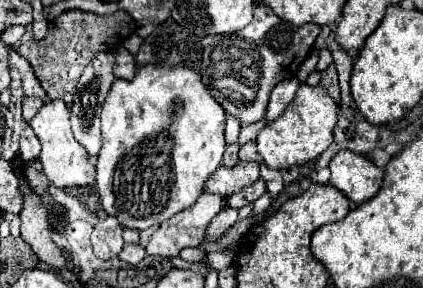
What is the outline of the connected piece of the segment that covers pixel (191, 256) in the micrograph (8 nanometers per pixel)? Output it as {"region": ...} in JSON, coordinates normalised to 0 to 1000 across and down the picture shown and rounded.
{"region":[[[449,858],[449,865],[430,865],[426,872],[426,892],[435,906],[449,906],[449,913],[473,913],[482,899],[482,885],[487,885],[487,872],[473,865],[473,858],[459,858],[459,865]]]}

